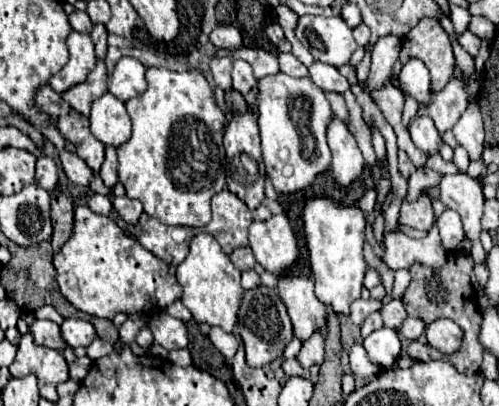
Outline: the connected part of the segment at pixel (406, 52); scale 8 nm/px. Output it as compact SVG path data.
M421 19L417 27L407 33L407 43L401 43L399 59L393 67L393 73L401 71L401 67L409 59L421 59L431 73L431 91L441 91L453 75L453 49L447 33L439 25L437 19Z

